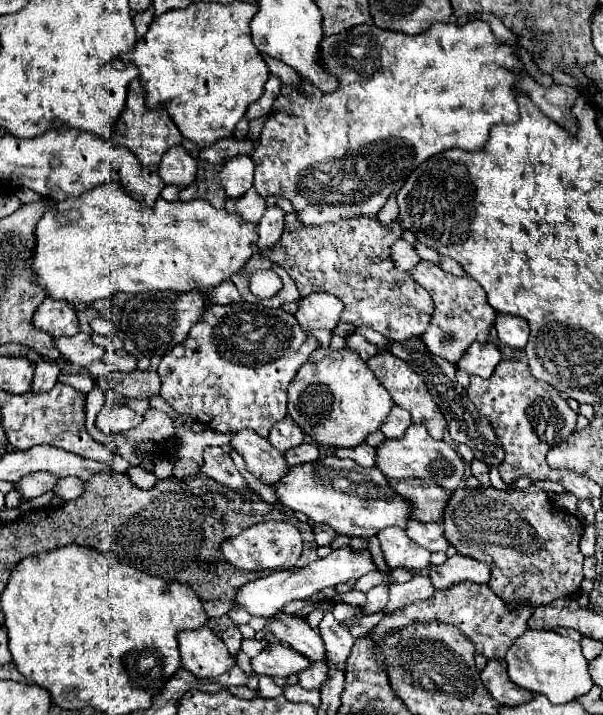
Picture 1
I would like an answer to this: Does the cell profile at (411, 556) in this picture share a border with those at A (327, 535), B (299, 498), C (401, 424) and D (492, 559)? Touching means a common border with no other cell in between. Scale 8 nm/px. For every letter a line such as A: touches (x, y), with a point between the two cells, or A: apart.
A: apart
B: touches (390, 526)
C: apart
D: apart

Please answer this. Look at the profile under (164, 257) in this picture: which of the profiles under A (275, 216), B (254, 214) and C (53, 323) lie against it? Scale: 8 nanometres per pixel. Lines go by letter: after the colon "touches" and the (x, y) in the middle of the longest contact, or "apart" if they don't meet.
A: touches (257, 236)
B: touches (239, 216)
C: touches (60, 299)

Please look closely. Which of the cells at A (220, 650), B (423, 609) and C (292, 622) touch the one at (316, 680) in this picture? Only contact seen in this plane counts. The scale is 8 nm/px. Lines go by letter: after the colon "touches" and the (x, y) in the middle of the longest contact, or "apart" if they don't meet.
A: apart
B: apart
C: touches (318, 660)

